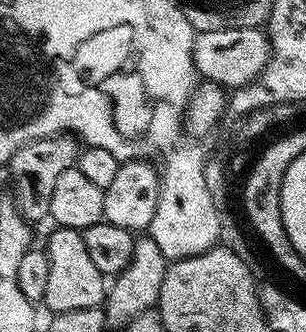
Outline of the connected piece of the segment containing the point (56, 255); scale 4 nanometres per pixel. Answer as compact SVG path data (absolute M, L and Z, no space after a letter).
M53 228L48 237L46 252L48 254L48 274L43 304L48 305L49 314L66 311L82 311L103 306L106 296L106 278L94 267L90 255L86 252L84 235L78 229Z

